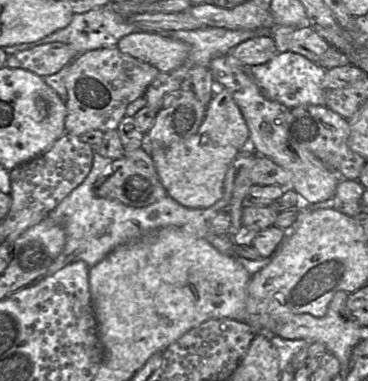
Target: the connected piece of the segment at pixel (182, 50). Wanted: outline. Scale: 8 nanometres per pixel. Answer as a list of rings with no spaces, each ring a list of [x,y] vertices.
[[[153,32],[131,33],[123,37],[117,47],[122,53],[165,73],[171,73],[183,65],[190,52],[188,43]]]

